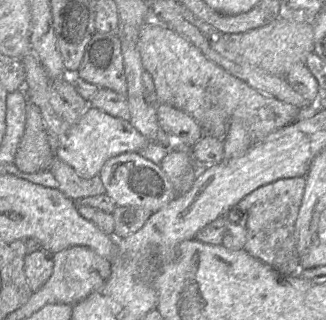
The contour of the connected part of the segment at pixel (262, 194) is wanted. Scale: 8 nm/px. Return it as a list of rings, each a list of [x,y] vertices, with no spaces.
[[[305,177],[278,180],[254,190],[233,207],[235,213],[241,214],[240,225],[246,233],[243,249],[285,276],[294,276],[300,270],[295,243],[295,223],[305,183]]]

